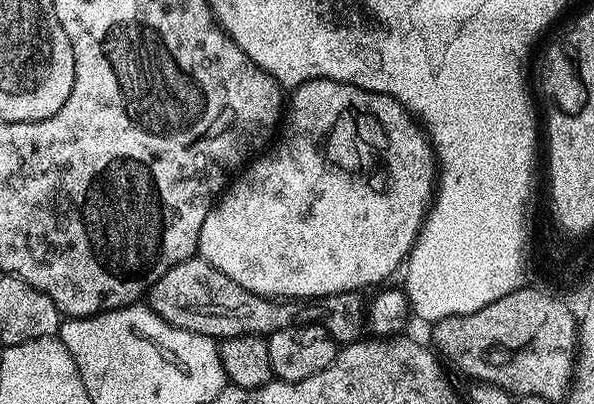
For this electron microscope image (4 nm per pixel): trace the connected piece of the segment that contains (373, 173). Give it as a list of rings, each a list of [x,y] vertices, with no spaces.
[[[322,78],[315,81],[303,81],[301,85],[293,89],[285,102],[284,116],[280,122],[276,144],[269,151],[255,156],[237,174],[233,184],[223,192],[208,211],[204,219],[204,227],[200,227],[197,256],[212,267],[216,267],[216,271],[228,275],[228,279],[240,283],[240,287],[261,297],[305,299],[327,297],[333,293],[363,291],[362,289],[368,288],[369,285],[378,287],[389,282],[386,280],[397,269],[399,272],[403,268],[406,258],[410,256],[410,249],[418,242],[418,236],[427,219],[427,214],[431,211],[435,196],[436,152],[425,128],[419,124],[414,114],[409,113],[399,101],[383,93],[373,93],[355,85]]]

